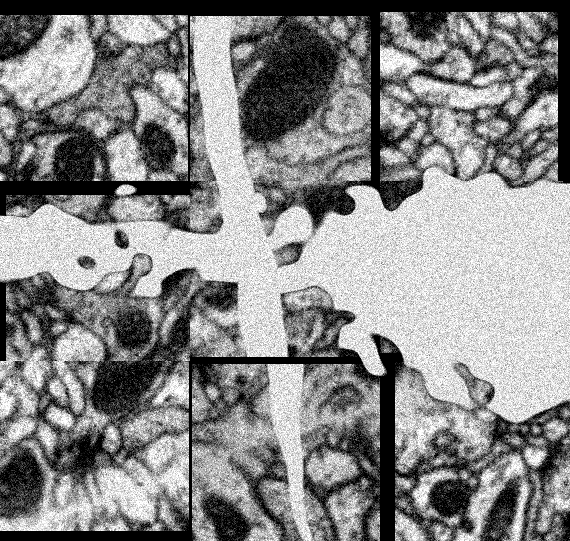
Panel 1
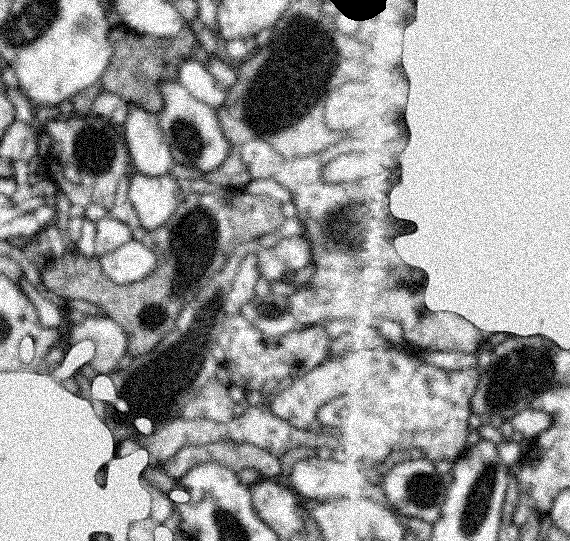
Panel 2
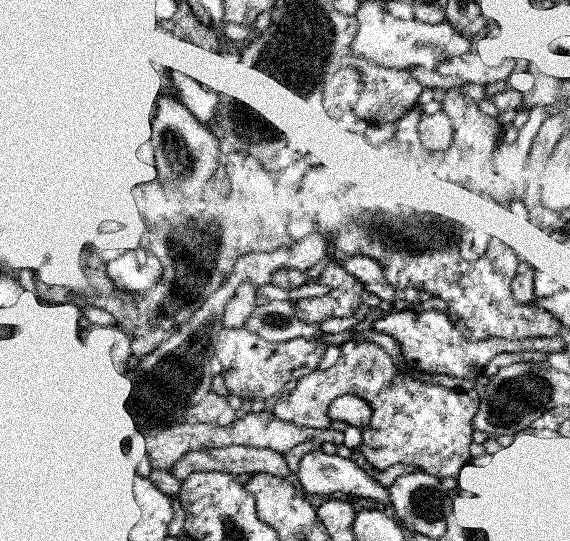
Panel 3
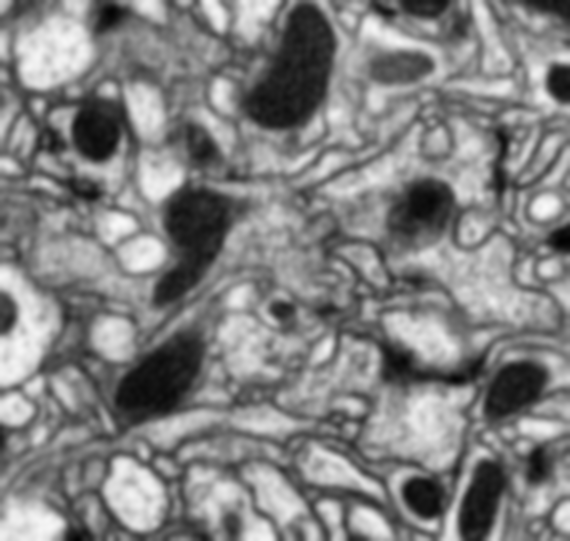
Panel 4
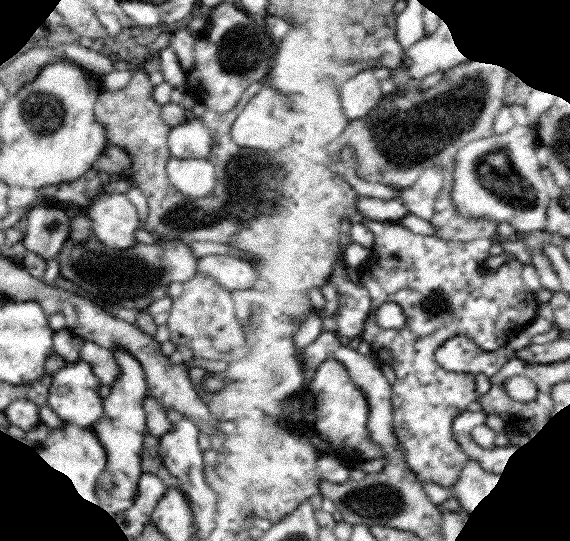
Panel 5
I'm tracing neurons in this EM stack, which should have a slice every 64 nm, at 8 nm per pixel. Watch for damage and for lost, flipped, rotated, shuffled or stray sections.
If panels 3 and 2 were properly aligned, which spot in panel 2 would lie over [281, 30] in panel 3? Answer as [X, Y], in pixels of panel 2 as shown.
[282, 50]

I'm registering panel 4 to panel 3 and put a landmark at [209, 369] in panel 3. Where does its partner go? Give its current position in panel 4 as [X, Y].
[211, 350]

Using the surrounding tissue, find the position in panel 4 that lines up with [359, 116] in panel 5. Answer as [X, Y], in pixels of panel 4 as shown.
[241, 116]

